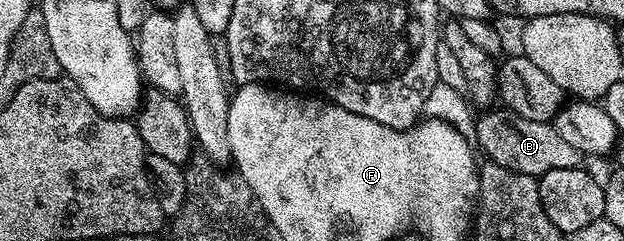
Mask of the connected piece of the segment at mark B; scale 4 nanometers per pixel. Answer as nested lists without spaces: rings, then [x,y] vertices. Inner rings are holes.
[[[494,107],[483,113],[486,114],[474,125],[473,140],[476,145],[478,140],[477,148],[482,148],[487,153],[485,156],[500,167],[537,178],[543,177],[548,171],[579,168],[578,149],[571,147],[562,136],[556,135],[553,124],[524,119],[505,107]]]

